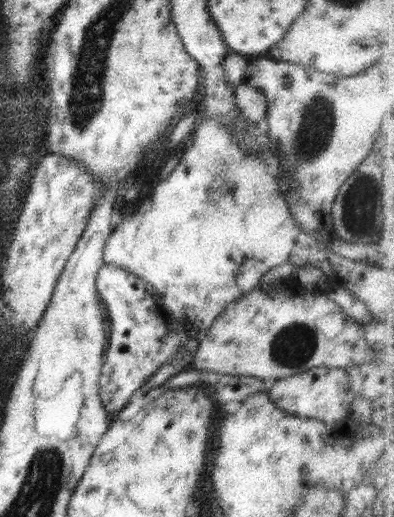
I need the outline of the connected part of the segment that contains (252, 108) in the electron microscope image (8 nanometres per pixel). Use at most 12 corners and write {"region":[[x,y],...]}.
{"region":[[242,83],[234,90],[241,115],[264,125],[268,98],[262,90]]}

